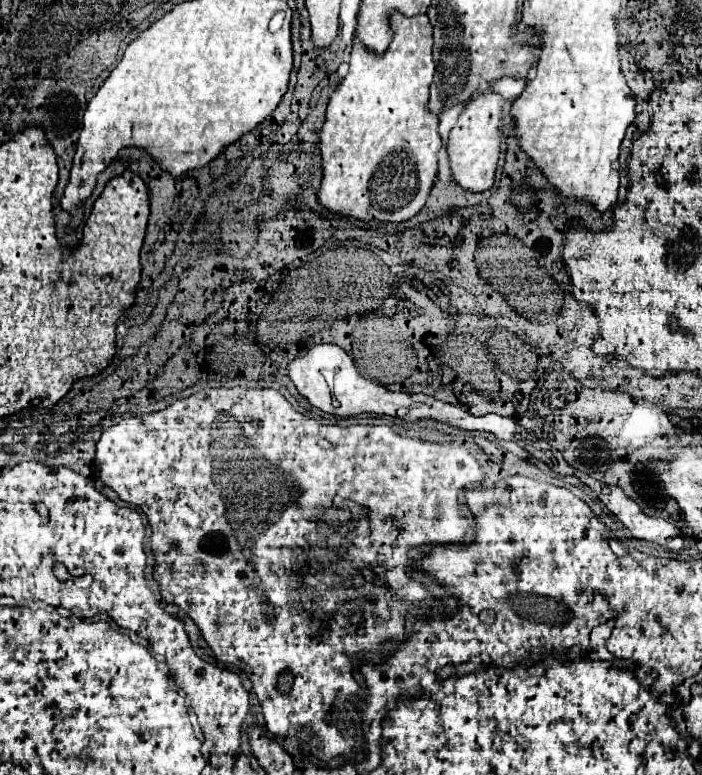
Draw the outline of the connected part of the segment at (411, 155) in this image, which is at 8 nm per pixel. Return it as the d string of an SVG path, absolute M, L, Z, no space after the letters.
M394 11L390 15L390 29L394 37L384 53L374 53L364 43L354 41L350 71L334 89L320 131L324 179L318 199L326 209L362 221L406 221L414 217L430 195L438 173L438 149L442 147L438 133L440 119L428 111L428 89L434 77L432 25L428 15L404 17L400 11Z

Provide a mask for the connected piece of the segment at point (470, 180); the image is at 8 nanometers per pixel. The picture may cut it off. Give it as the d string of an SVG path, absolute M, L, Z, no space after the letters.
M484 91L470 99L464 111L458 117L458 123L448 137L448 153L454 181L470 191L486 191L494 185L496 163L500 155L500 143L504 135L504 117L502 117L502 95L496 91Z

